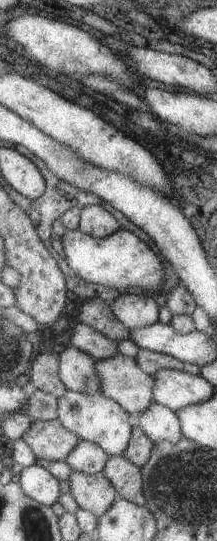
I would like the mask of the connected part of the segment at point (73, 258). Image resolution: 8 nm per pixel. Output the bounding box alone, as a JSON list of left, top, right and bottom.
[62,228,166,294]

